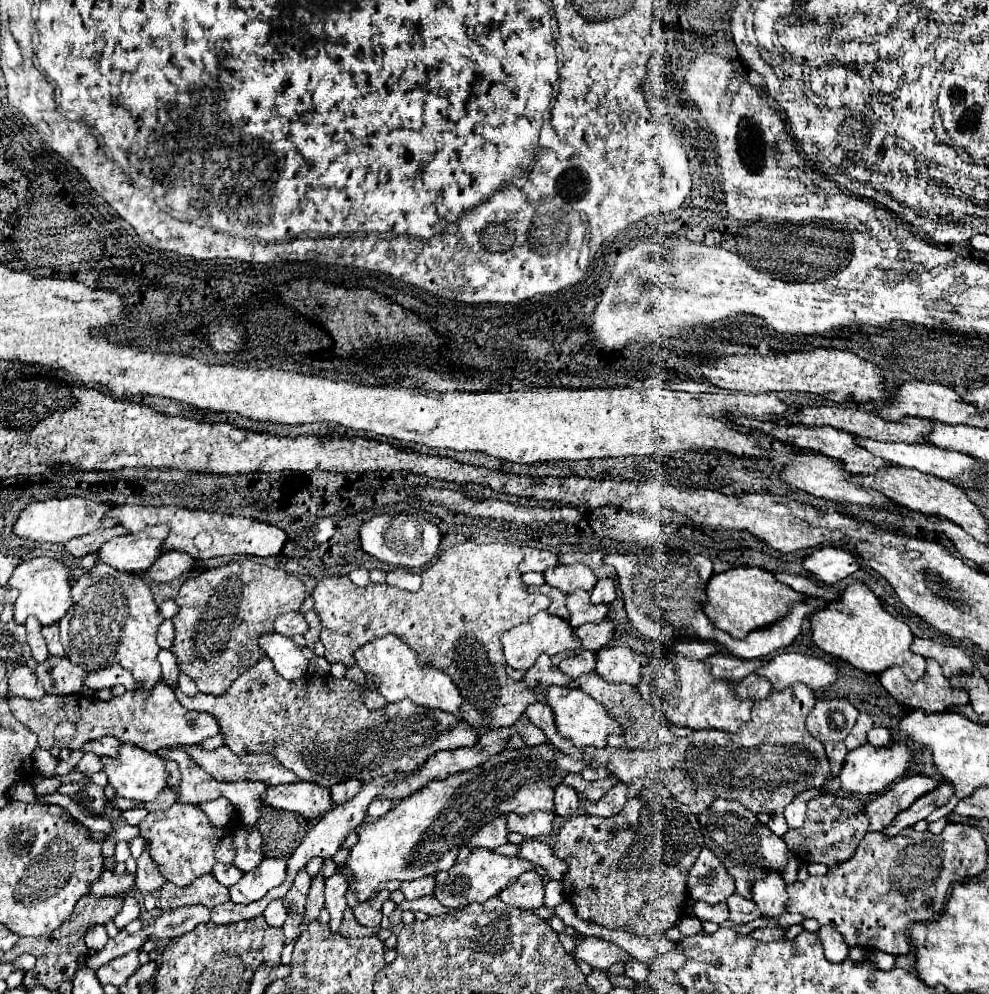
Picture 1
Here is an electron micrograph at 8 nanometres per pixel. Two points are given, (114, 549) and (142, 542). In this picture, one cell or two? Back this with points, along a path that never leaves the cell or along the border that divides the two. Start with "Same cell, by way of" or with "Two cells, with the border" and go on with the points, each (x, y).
Same cell, by way of (130, 554)

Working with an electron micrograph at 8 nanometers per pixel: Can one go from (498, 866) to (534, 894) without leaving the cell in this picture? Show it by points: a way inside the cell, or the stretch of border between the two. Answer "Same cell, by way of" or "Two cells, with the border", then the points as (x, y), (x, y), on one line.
Two cells, with the border (498, 897), (498, 894), (501, 894), (506, 888), (512, 886), (512, 884), (515, 884), (516, 880), (518, 880), (518, 878), (524, 872), (536, 868)

